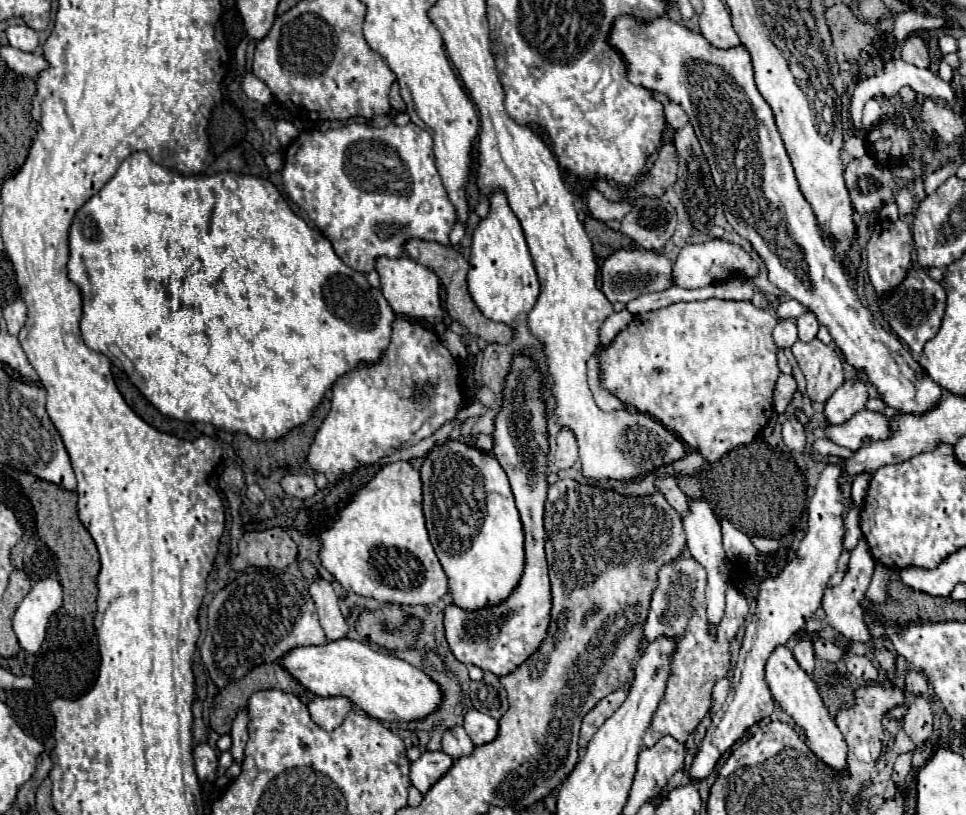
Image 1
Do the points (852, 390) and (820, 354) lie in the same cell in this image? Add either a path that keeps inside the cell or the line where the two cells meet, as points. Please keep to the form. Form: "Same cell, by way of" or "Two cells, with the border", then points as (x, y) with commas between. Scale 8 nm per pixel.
Two cells, with the border (823, 405), (845, 381)

